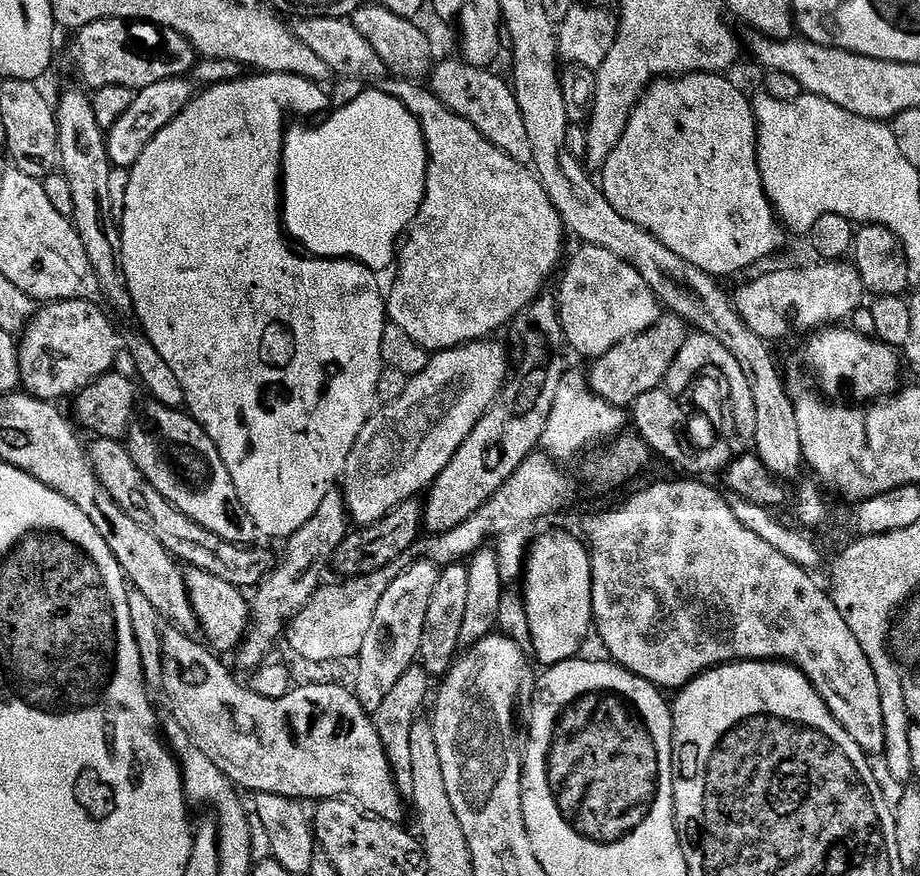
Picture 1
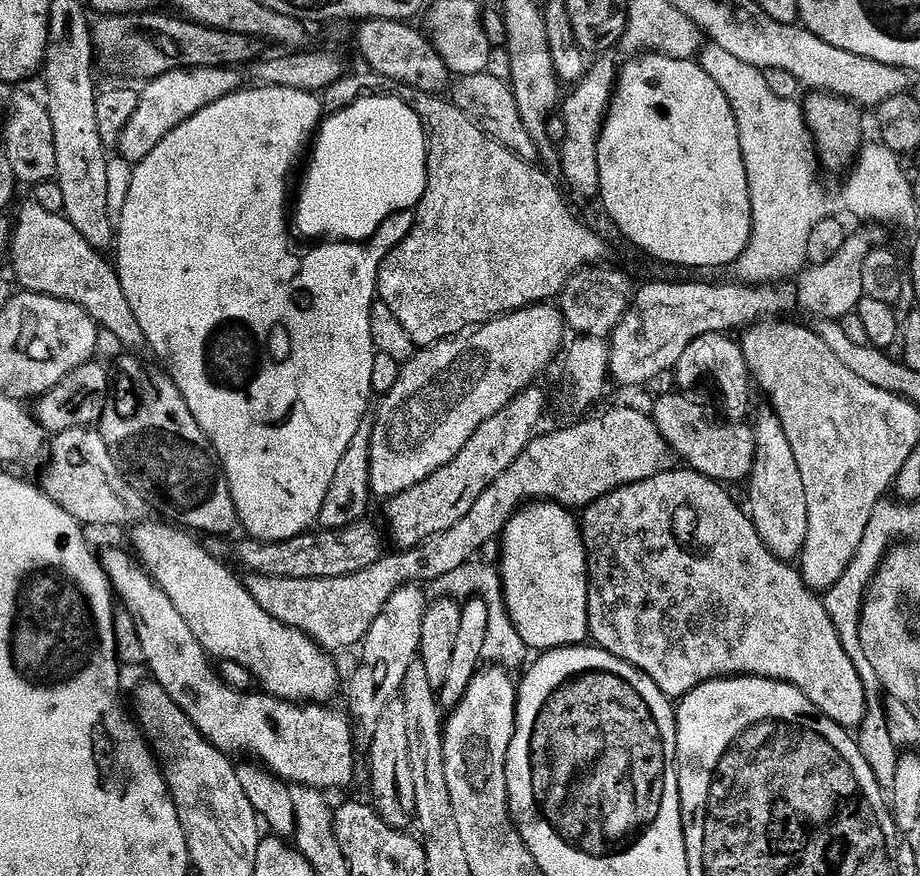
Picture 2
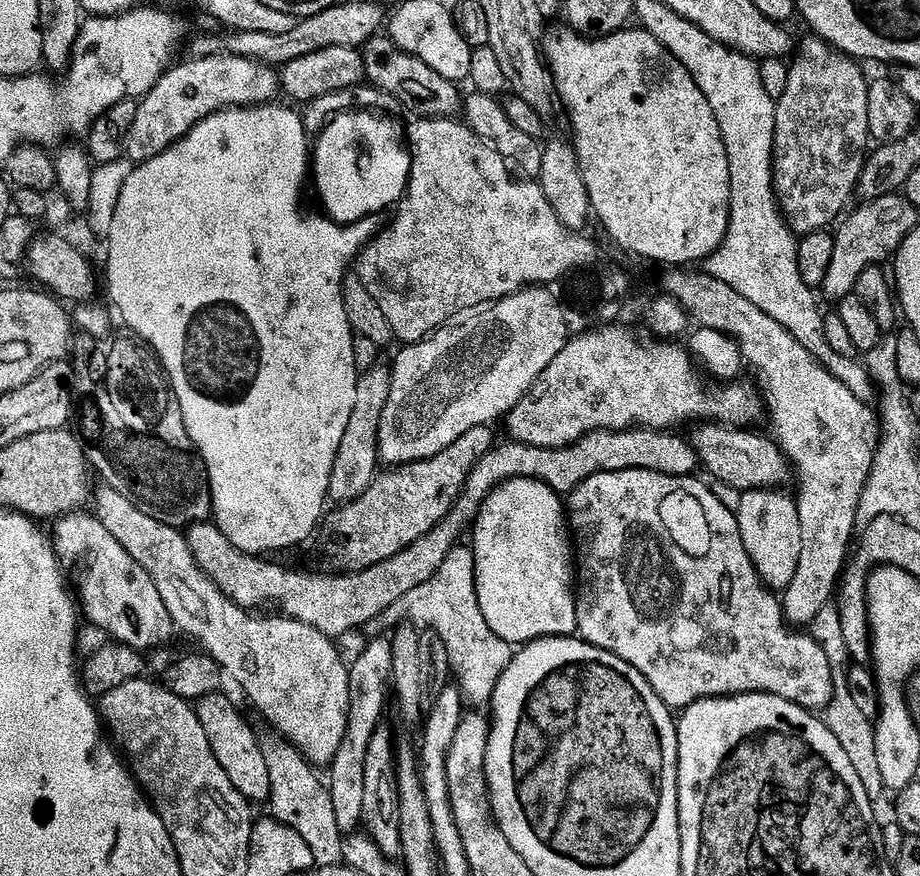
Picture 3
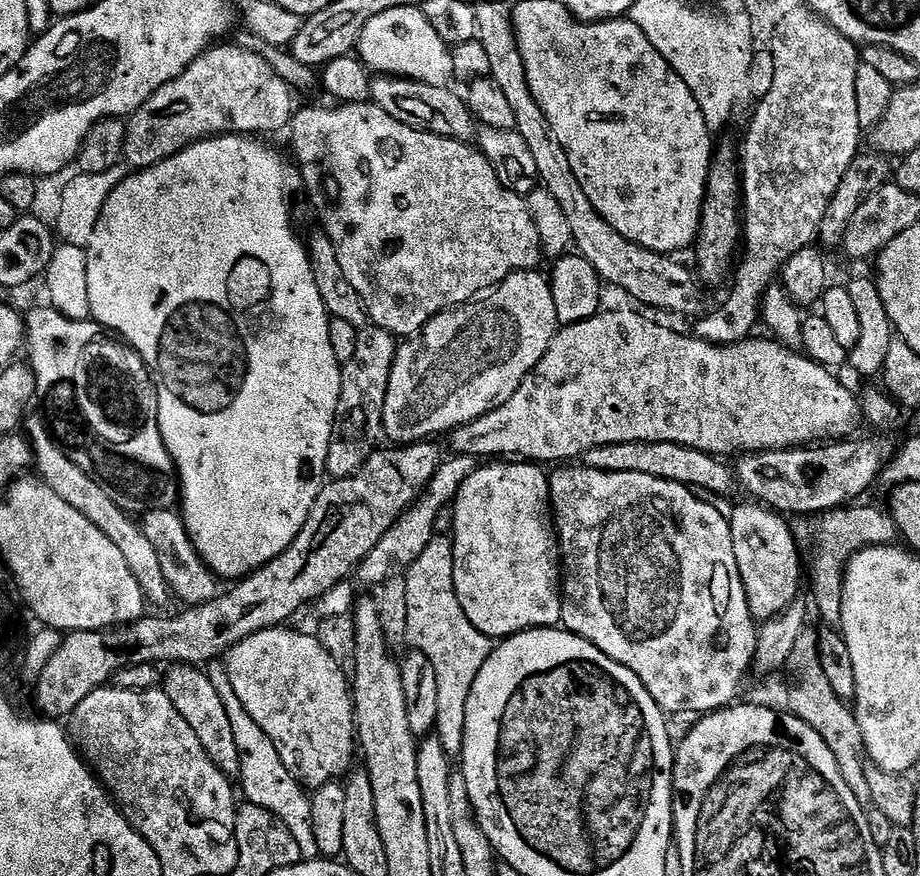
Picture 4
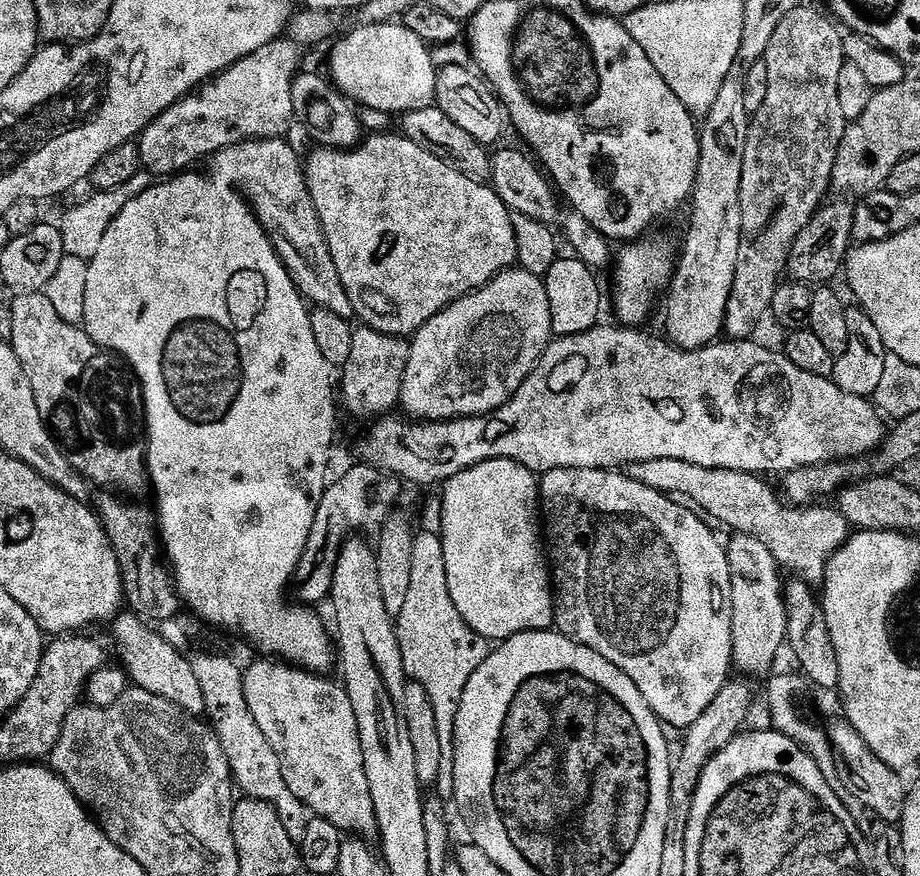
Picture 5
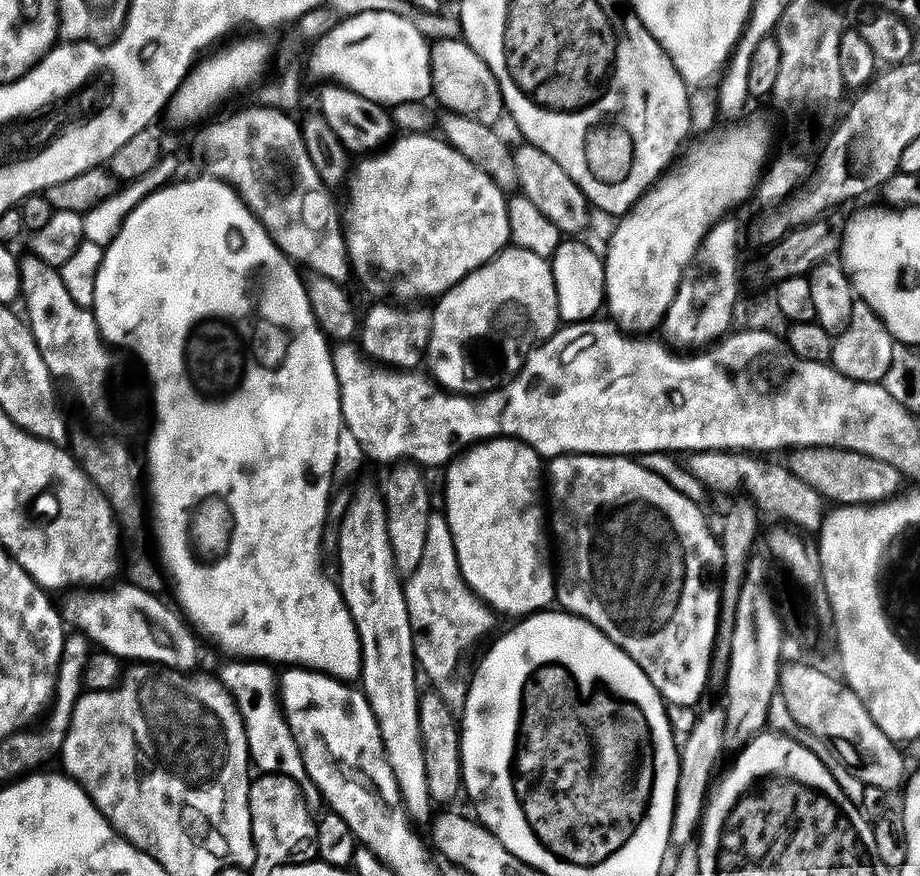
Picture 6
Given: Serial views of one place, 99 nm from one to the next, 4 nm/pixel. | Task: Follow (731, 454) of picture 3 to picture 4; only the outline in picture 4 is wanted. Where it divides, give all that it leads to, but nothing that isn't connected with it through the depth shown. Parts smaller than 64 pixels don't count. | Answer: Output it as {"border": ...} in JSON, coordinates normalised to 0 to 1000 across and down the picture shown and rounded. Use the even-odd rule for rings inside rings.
{"border":[[[918,500],[912,505],[900,505],[895,509],[875,509],[872,511],[851,511],[845,516],[814,516],[805,519],[798,530],[798,543],[814,562],[818,572],[833,580],[847,584],[853,590],[879,589],[886,591],[898,584],[907,584],[911,580],[925,576],[938,562],[948,557],[951,548],[955,549],[959,537],[964,534],[971,519],[972,510],[965,502],[930,502]]]}

